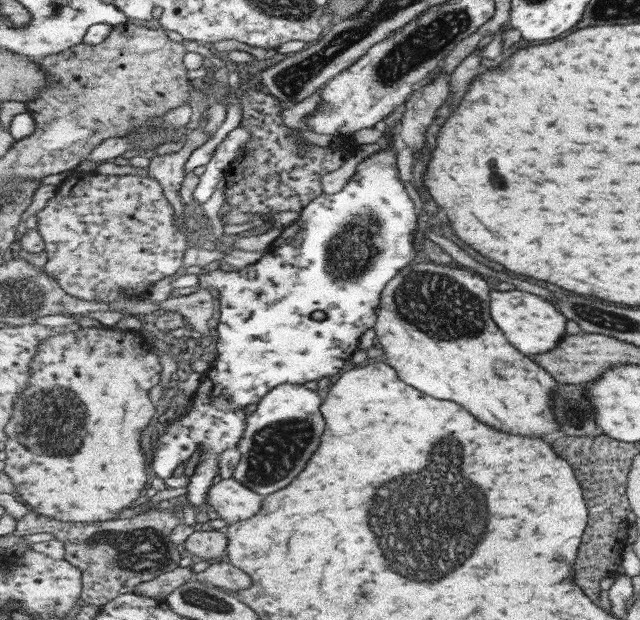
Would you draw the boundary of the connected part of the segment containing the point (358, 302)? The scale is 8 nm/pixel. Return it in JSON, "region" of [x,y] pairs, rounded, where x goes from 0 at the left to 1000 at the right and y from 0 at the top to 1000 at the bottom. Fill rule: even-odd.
{"region":[[[614,224],[602,226],[602,237],[595,244],[589,244],[583,253],[570,256],[561,269],[558,269],[558,282],[555,287],[541,298],[539,306],[522,315],[502,315],[495,318],[484,331],[469,344],[469,350],[464,358],[452,363],[434,381],[434,384],[417,400],[414,410],[400,424],[381,431],[378,434],[361,434],[361,437],[350,434],[339,434],[327,437],[313,445],[313,463],[323,466],[325,463],[339,465],[344,479],[344,515],[339,526],[338,556],[339,568],[333,581],[333,587],[328,589],[328,597],[323,597],[316,603],[314,616],[308,626],[305,635],[298,639],[298,661],[292,663],[289,671],[281,671],[280,653],[284,653],[283,647],[273,640],[259,656],[261,668],[261,694],[258,700],[252,698],[241,711],[236,723],[239,729],[239,756],[241,763],[252,773],[264,773],[264,769],[275,768],[291,745],[317,721],[314,726],[314,735],[309,748],[305,753],[303,763],[297,768],[297,776],[292,782],[292,811],[309,824],[313,818],[325,811],[327,795],[325,792],[336,782],[345,766],[345,731],[352,731],[355,724],[367,724],[373,721],[380,702],[383,702],[383,692],[386,692],[386,666],[380,665],[383,656],[395,653],[395,650],[408,650],[408,645],[430,624],[444,618],[473,619],[480,615],[498,615],[505,608],[520,608],[527,605],[536,589],[542,589],[542,582],[548,579],[548,569],[558,566],[561,560],[561,547],[564,547],[564,537],[570,537],[573,531],[583,531],[589,519],[589,502],[594,502],[592,492],[597,489],[598,468],[606,460],[608,453],[623,440],[623,437],[641,429],[652,411],[648,398],[645,398],[645,376],[652,369],[652,340],[653,334],[648,334],[648,326],[642,324],[641,311],[636,311],[633,305],[634,298],[630,298],[627,285],[623,285],[623,269],[620,269],[620,253],[617,227]],[[492,502],[505,502],[508,505],[508,515],[503,518],[492,518],[486,508]]]}

